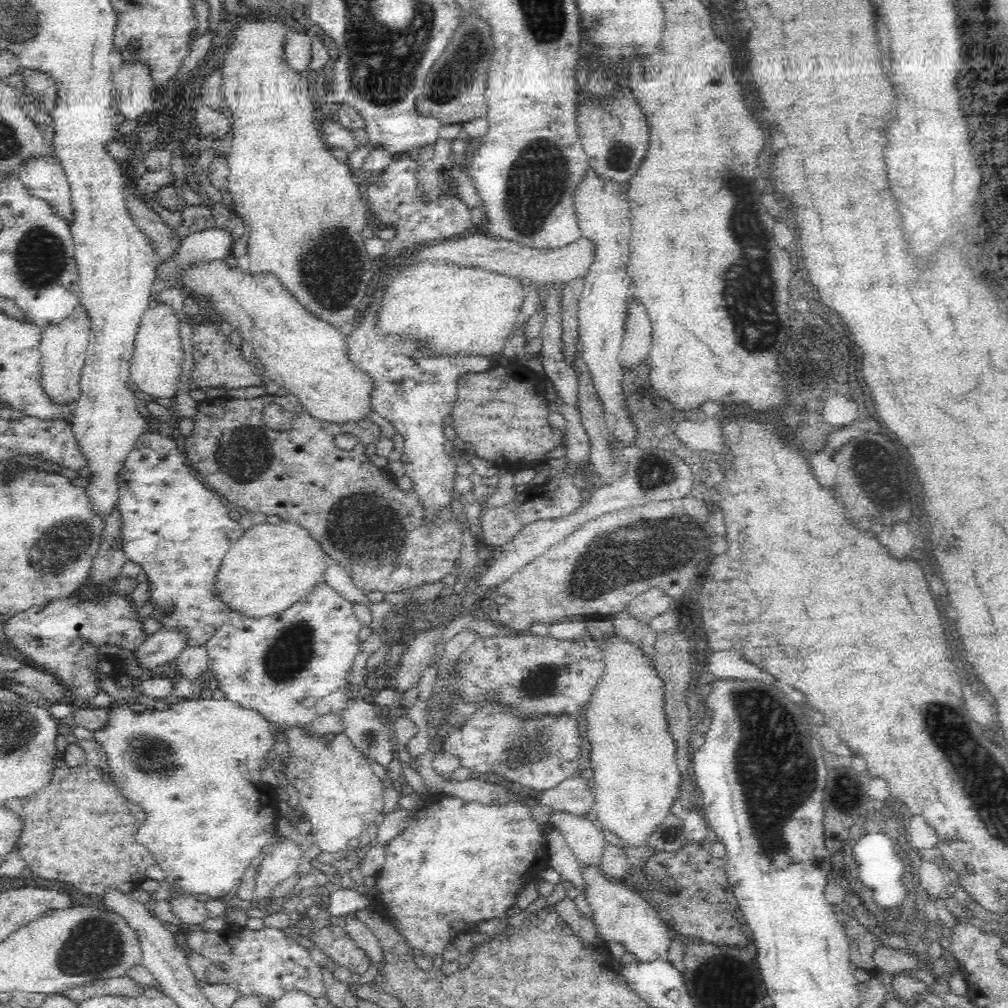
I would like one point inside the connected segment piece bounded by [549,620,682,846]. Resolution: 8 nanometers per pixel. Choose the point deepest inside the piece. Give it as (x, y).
(632, 753)

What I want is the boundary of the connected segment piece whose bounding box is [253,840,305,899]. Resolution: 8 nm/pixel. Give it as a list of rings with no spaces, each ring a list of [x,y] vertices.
[[[280,841],[271,852],[262,854],[256,863],[254,897],[267,899],[272,888],[294,874],[301,862],[304,849],[292,841]]]

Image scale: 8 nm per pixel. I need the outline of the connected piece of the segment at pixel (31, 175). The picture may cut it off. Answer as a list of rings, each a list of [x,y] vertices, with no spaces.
[[[35,159],[19,169],[18,174],[30,196],[47,203],[64,222],[70,225],[74,222],[70,183],[58,160]]]

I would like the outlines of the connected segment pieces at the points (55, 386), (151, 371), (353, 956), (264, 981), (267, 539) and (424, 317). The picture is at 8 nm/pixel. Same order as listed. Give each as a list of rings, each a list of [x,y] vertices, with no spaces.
[[[78,303],[66,318],[42,331],[39,342],[41,352],[41,375],[44,391],[56,403],[72,403],[78,398],[78,381],[85,361],[90,328],[86,308]]]
[[[166,303],[146,307],[133,342],[129,380],[153,399],[172,399],[180,384],[183,356],[180,316]]]
[[[330,923],[315,931],[310,940],[338,966],[348,968],[352,973],[363,974],[368,970],[370,957],[352,940],[340,925]]]
[[[201,927],[189,928],[184,933],[185,942],[190,949],[202,953],[212,963],[222,964],[228,979],[223,983],[238,988],[238,993],[262,993],[267,1005],[274,1002],[286,991],[300,989],[312,993],[314,998],[326,996],[321,966],[312,960],[310,952],[280,928],[264,927],[259,930],[241,929],[236,932],[225,927],[220,931],[203,930]]]
[[[285,520],[280,524],[260,523],[245,530],[243,535],[230,546],[225,554],[220,572],[216,574],[216,590],[214,593],[220,595],[220,599],[229,602],[230,609],[238,609],[239,612],[247,614],[251,618],[262,618],[272,616],[286,608],[290,604],[298,603],[320,582],[323,582],[324,572],[328,564],[328,556],[323,551],[317,540],[310,535],[308,529],[296,523],[296,521]]]
[[[422,259],[420,262],[416,262],[414,265],[402,270],[392,280],[388,280],[388,286],[386,286],[386,292],[384,292],[384,300],[380,302],[382,310],[378,312],[378,329],[384,331],[384,333],[400,333],[400,335],[418,337],[418,339],[428,343],[428,349],[424,351],[430,351],[430,353],[450,353],[451,355],[452,353],[462,352],[466,353],[466,355],[474,353],[474,355],[486,357],[498,355],[503,352],[504,344],[508,336],[510,336],[514,324],[516,324],[520,308],[522,308],[522,300],[524,300],[527,291],[523,283],[524,281],[518,279],[518,277],[505,276],[505,274],[499,274],[498,272],[482,268],[473,268],[473,266],[466,266],[464,268],[446,259]]]

